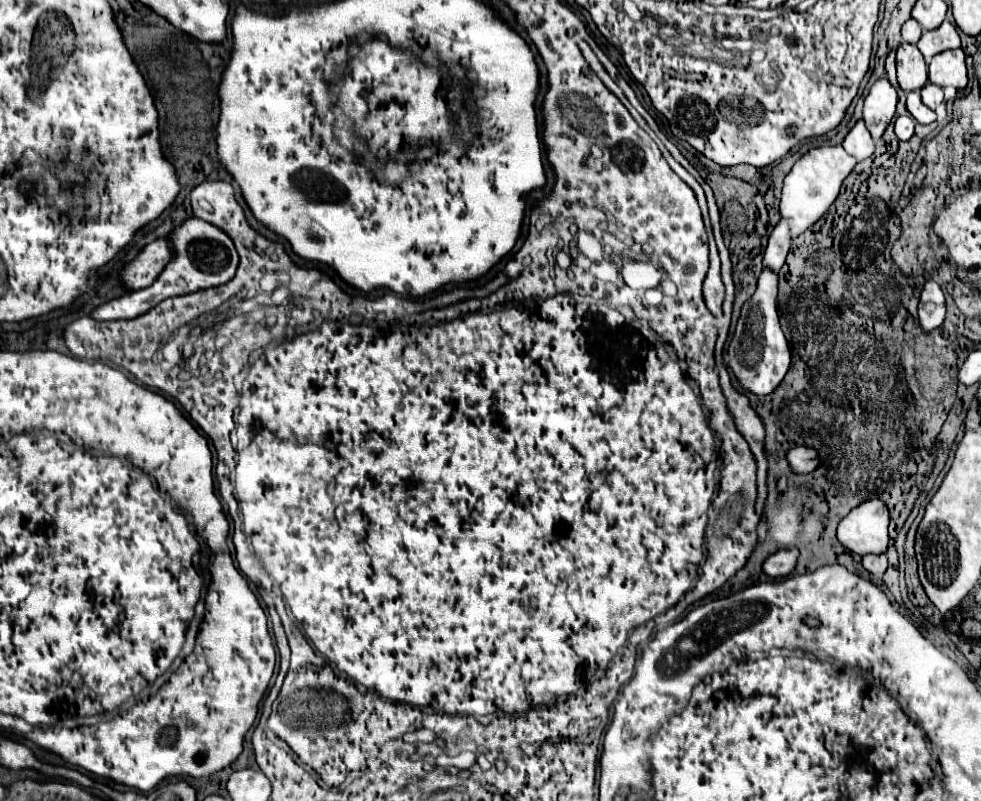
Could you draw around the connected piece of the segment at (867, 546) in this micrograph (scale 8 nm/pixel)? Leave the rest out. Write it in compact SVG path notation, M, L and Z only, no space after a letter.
M881 500L853 508L837 528L837 540L853 554L885 554L889 546L889 512Z

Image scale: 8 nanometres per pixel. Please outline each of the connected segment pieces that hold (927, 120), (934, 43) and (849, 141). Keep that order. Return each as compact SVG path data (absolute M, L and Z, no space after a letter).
M917 90L907 92L907 110L911 112L911 116L919 124L931 124L931 122L935 122L935 112L921 102L921 96L919 96Z
M945 20L937 30L925 30L921 40L917 42L917 48L921 50L925 60L931 62L931 58L943 50L961 48L961 38L957 28L949 20Z
M859 120L859 122L851 128L851 132L845 136L843 148L845 148L847 154L851 154L851 156L857 158L857 160L865 160L865 158L869 158L869 156L873 154L875 144L873 144L871 134L867 134L867 128L865 128L863 120Z

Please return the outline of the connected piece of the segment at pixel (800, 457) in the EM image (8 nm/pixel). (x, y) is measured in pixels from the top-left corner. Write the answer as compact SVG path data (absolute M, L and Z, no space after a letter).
M791 448L787 450L787 462L795 474L809 474L815 468L815 450Z

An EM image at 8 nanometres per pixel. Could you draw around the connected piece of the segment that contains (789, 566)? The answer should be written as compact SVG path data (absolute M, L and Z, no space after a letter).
M779 550L763 562L763 574L771 578L787 576L795 568L795 562L797 562L797 554L787 554L787 550Z

